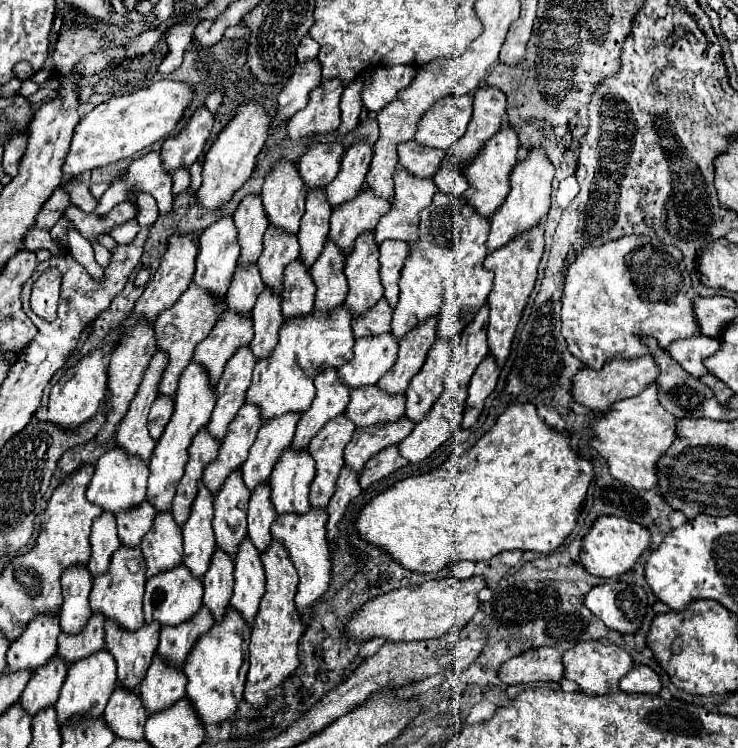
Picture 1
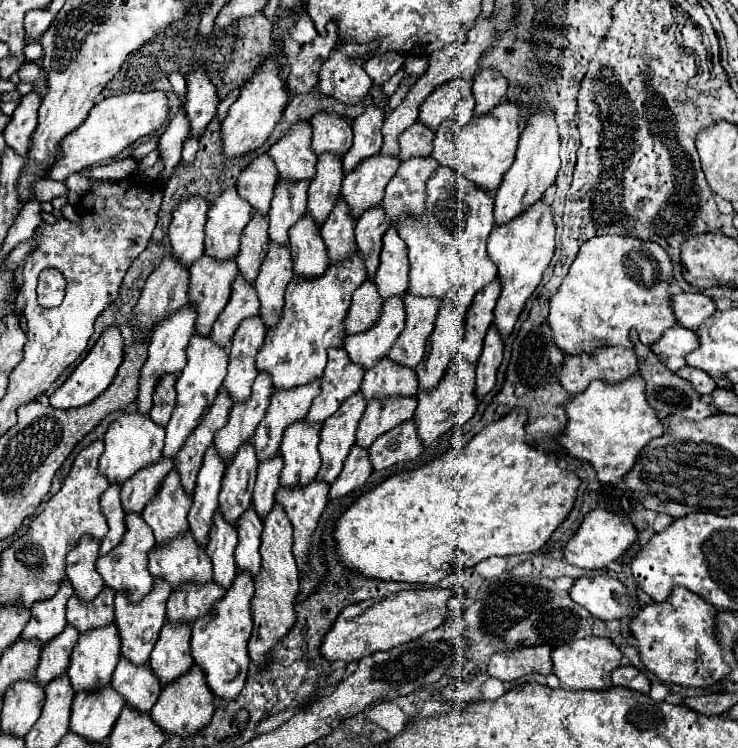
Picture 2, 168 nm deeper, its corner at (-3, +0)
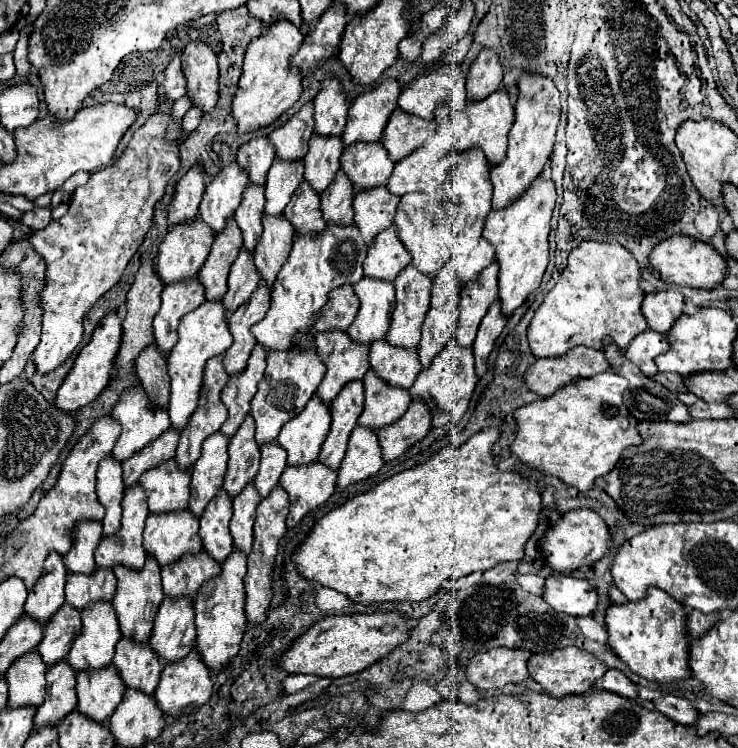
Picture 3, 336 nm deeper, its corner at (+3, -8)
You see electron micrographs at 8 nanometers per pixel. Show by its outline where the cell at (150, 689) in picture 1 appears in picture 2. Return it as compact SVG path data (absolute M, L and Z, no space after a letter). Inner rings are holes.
M164 624L160 638L150 654L150 668L162 686L172 684L194 666L190 656L190 626Z

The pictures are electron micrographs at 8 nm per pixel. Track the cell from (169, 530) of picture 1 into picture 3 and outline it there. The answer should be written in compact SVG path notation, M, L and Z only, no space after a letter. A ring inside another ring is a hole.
M174 458L152 472L144 472L140 484L146 490L150 512L176 512L188 506L190 472L178 472Z

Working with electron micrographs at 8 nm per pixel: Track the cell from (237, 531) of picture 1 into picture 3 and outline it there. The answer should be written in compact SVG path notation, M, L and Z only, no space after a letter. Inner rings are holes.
M252 414L246 416L244 424L240 424L238 432L230 438L228 446L228 470L226 470L226 480L224 480L224 490L234 498L242 492L242 488L254 480L260 464L260 448L254 440L254 420Z

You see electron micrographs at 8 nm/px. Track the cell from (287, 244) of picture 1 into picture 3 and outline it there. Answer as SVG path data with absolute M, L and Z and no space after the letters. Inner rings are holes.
M274 160L266 180L264 212L272 216L282 214L302 180L304 180L304 160L296 160L296 164L284 164L282 160Z

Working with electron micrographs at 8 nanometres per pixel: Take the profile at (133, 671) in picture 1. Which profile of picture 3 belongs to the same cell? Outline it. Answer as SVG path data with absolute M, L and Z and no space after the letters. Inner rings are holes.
M146 560L144 568L140 568L140 572L132 572L132 568L116 568L114 574L118 578L118 588L116 588L116 596L112 598L112 606L118 614L122 636L132 636L132 638L144 642L152 634L156 610L158 610L160 602L164 600L160 566L156 564L156 560Z

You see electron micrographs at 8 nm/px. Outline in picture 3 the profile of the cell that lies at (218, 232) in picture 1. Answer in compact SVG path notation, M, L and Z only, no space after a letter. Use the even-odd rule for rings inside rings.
M234 160L232 164L222 168L206 186L206 192L200 204L200 218L216 234L226 226L226 218L232 216L240 206L246 184L248 184L248 174Z

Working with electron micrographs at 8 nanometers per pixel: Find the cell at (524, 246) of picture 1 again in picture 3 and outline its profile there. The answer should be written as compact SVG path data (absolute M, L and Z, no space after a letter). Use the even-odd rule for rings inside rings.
M538 176L530 188L502 210L490 210L484 222L484 238L496 248L496 262L500 264L500 302L502 312L510 316L522 302L540 286L548 266L548 234L550 218L556 204L556 190L552 180Z

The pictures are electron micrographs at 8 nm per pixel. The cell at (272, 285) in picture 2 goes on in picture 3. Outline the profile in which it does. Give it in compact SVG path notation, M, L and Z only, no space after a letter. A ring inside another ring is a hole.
M264 216L264 232L254 248L254 258L256 268L268 286L274 286L280 266L288 256L292 238L294 230L290 228L290 220L286 220L286 216Z

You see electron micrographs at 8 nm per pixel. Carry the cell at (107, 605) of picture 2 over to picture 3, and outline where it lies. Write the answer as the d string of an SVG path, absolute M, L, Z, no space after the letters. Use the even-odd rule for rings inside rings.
M96 568L92 576L72 576L72 572L68 572L66 604L78 610L82 610L88 602L112 600L114 592L116 592L114 572L104 572L102 568Z

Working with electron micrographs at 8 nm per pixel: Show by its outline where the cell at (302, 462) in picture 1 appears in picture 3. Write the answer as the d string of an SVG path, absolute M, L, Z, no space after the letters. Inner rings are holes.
M314 394L306 408L282 426L276 440L288 452L288 464L300 466L318 458L318 452L330 430L330 420L328 404Z

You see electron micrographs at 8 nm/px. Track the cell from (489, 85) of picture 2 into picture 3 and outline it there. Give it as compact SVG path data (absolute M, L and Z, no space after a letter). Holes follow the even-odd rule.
M484 48L470 64L470 72L466 76L468 100L482 100L488 94L496 92L502 84L502 66L498 62L496 52Z

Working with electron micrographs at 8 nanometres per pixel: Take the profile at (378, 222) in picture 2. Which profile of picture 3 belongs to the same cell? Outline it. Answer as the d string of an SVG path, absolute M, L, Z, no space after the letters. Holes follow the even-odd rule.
M386 186L372 188L372 192L356 192L354 222L366 244L372 244L374 236L392 224L398 202L400 196L392 196Z

